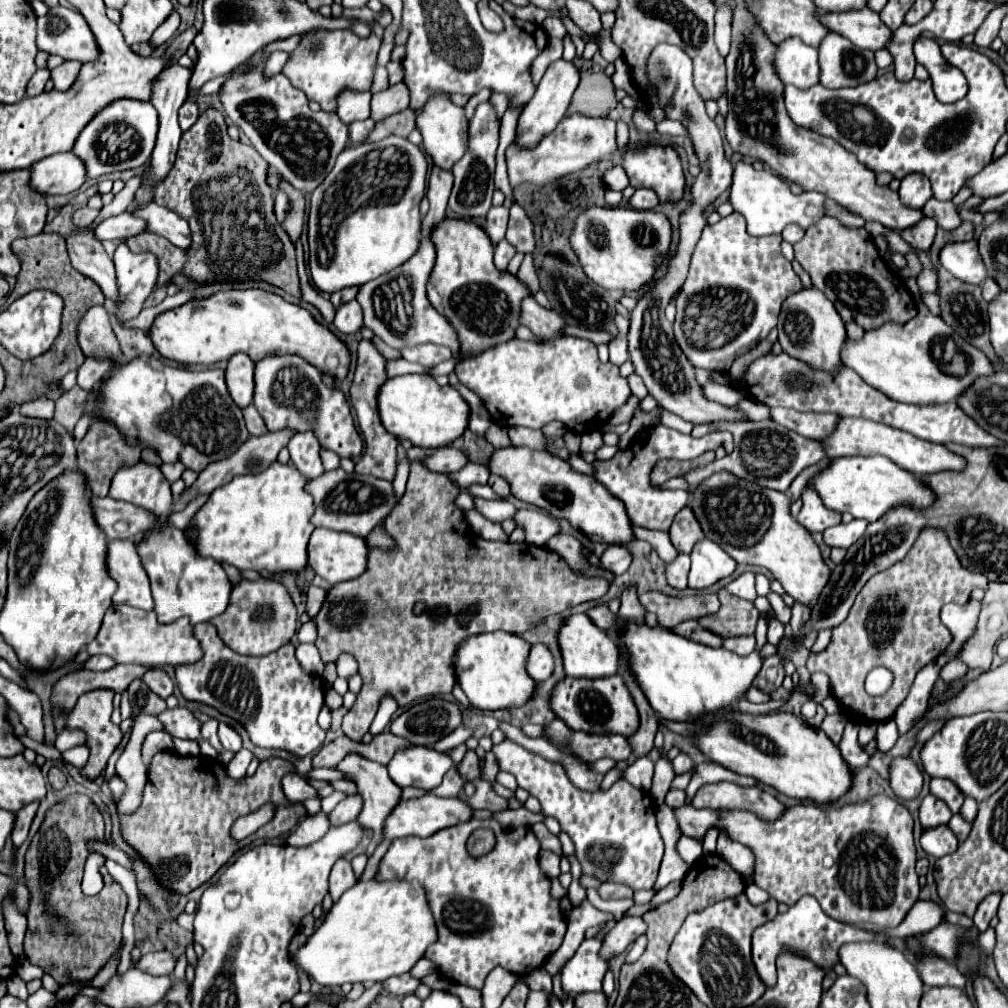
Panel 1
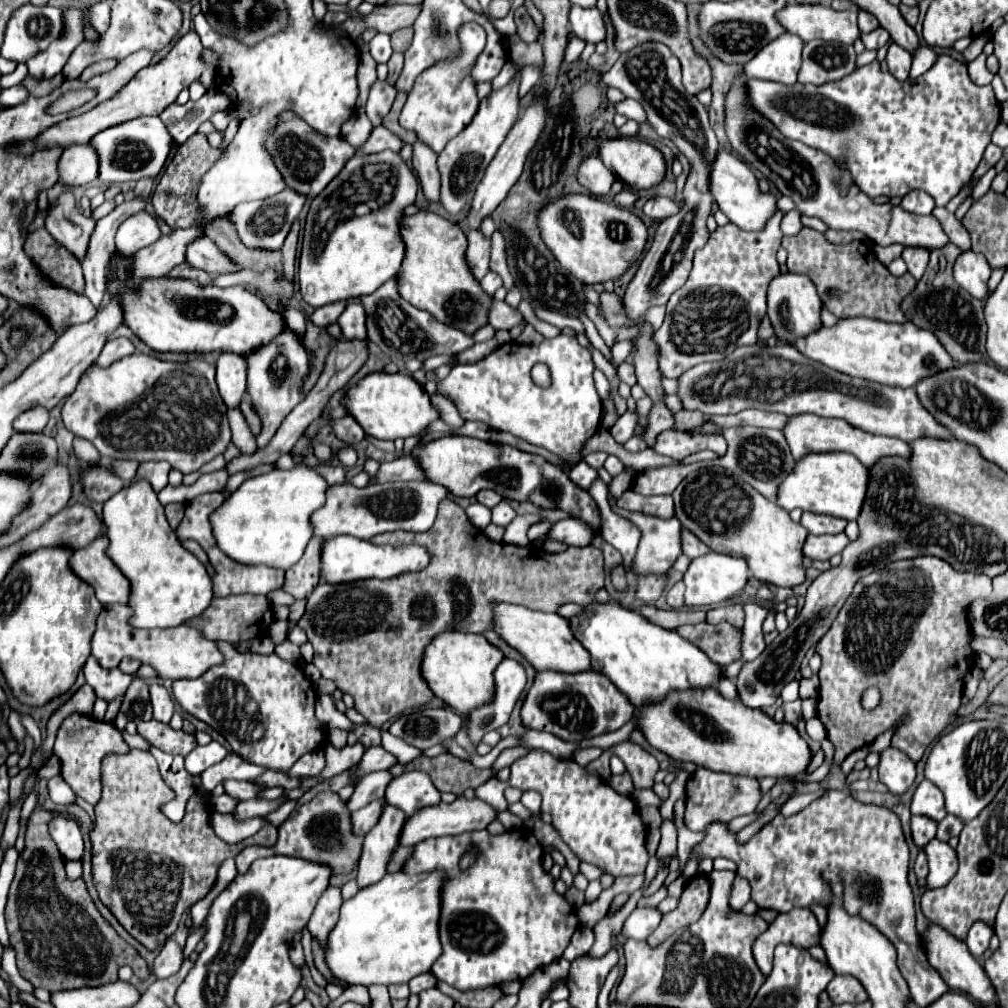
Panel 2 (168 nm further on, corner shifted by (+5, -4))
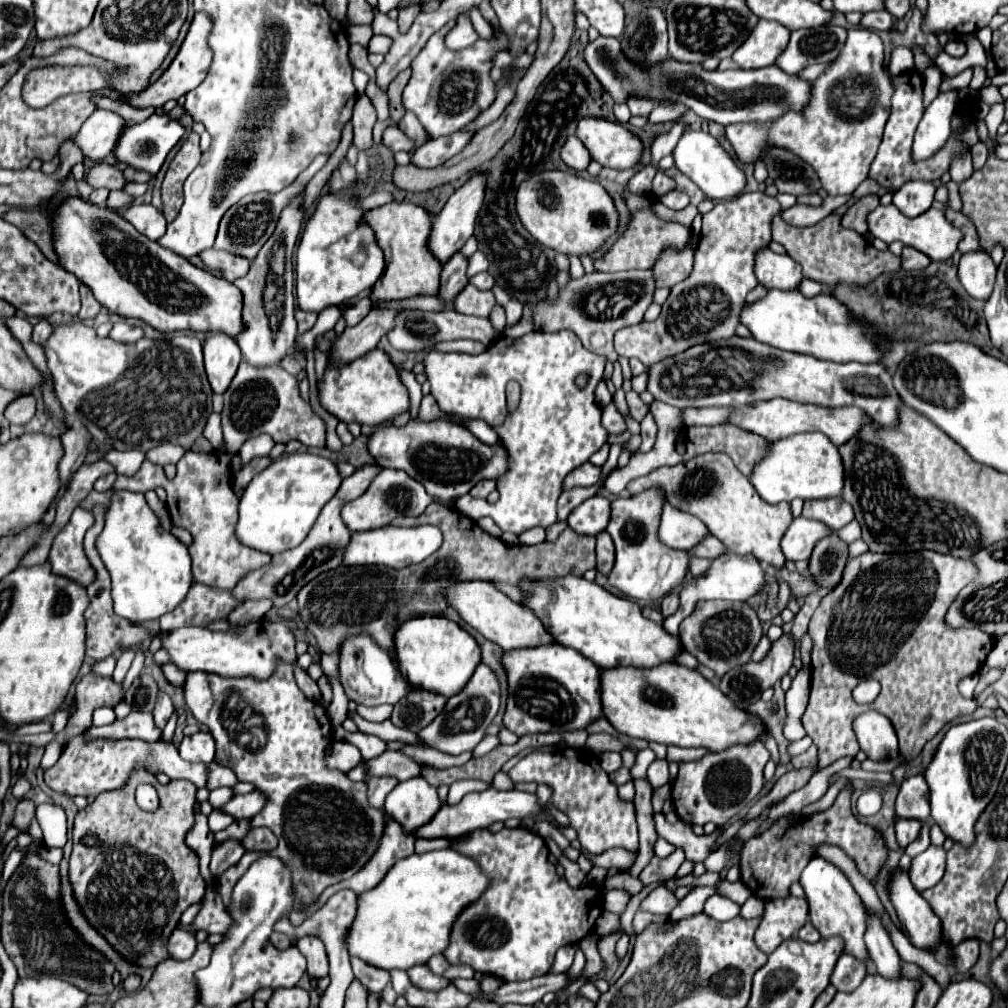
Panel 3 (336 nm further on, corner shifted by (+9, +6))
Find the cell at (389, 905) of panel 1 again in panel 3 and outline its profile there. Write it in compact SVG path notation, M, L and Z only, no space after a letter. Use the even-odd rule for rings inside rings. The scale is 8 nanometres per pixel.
M453 849L429 851L397 861L377 887L357 895L357 915L345 933L349 955L385 971L407 971L413 965L427 963L449 945L455 913L475 901L487 881L489 877L475 861L457 855Z

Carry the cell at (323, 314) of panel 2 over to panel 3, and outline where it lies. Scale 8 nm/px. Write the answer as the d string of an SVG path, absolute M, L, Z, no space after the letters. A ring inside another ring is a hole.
M297 309L297 311L295 311L295 319L297 319L297 325L299 325L299 333L305 333L305 331L309 331L309 329L315 325L317 317L319 317L317 313L311 313L311 311Z

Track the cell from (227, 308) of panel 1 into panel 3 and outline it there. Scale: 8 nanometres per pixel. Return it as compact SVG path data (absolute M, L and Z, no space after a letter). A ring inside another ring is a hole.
M67 199L53 219L55 233L55 251L59 253L61 267L75 273L85 285L91 287L95 299L105 305L109 311L121 317L141 319L153 329L161 333L173 331L203 331L203 333L225 333L229 337L237 337L245 331L243 323L243 293L225 281L223 277L215 277L209 271L203 271L191 265L187 259L163 249L159 243L137 233L133 225L127 225L115 211L107 207L93 205L83 199Z

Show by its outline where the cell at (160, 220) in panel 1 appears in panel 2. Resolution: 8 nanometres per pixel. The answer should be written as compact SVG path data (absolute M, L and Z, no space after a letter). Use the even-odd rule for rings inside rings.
M201 237L187 247L187 261L193 267L207 271L211 275L241 271L241 267L231 259L227 259L227 255L223 255L223 251L219 251L219 247L215 247L215 243L209 237Z

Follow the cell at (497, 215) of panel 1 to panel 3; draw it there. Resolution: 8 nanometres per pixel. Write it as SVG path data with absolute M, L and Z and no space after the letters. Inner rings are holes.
M463 253L453 255L445 263L445 267L441 271L441 287L439 287L439 297L443 301L455 299L461 293L461 289L469 283L467 267L469 267L469 259Z

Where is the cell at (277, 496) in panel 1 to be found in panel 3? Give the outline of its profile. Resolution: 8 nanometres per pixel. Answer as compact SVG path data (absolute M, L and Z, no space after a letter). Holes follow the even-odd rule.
M291 453L273 461L257 473L247 485L239 501L239 521L235 525L237 539L263 553L281 553L297 547L311 531L323 505L335 495L341 477L333 461L313 453Z

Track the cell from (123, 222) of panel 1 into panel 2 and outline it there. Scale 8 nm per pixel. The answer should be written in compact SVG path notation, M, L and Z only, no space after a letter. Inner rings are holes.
M139 211L121 223L115 237L115 245L121 253L133 255L135 251L155 243L159 237L161 237L161 229L157 219L147 211Z

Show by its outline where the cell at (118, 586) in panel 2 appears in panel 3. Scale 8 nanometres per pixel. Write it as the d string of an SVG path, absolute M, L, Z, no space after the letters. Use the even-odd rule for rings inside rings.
M77 507L69 523L55 537L49 553L53 573L69 577L85 587L91 585L97 577L93 565L89 563L83 551L83 537L93 523L95 523L95 517L91 515L91 511Z

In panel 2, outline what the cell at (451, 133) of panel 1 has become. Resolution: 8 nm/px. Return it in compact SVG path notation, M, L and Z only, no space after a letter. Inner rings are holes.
M463 23L459 27L461 53L455 59L443 59L443 63L431 65L419 79L415 79L413 89L409 91L407 103L401 111L399 123L405 129L417 133L417 137L427 143L435 153L441 153L443 147L471 123L475 111L479 109L479 97L475 81L471 79L471 63L475 63L479 51L485 47L485 31L477 23Z

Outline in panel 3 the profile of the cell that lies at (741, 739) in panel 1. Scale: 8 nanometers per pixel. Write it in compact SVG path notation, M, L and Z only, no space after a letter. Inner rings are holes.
M677 663L651 669L617 667L601 673L601 703L611 725L629 737L677 747L705 747L721 753L735 745L763 741L767 725L753 713L739 709L717 685L701 673Z

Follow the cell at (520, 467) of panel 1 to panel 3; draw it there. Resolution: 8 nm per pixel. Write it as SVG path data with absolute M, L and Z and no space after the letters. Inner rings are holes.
M411 419L405 427L381 427L369 437L369 451L375 463L403 469L419 483L423 483L427 493L439 501L455 501L469 493L469 489L479 481L499 479L499 475L505 475L509 469L509 455L501 441L487 445L463 425L451 421Z

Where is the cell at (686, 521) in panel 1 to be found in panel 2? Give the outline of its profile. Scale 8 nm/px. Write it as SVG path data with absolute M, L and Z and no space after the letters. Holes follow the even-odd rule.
M683 531L683 555L687 555L689 559L697 559L709 551L711 549L705 543L701 543L699 539L695 539L695 535L691 535L689 531Z

